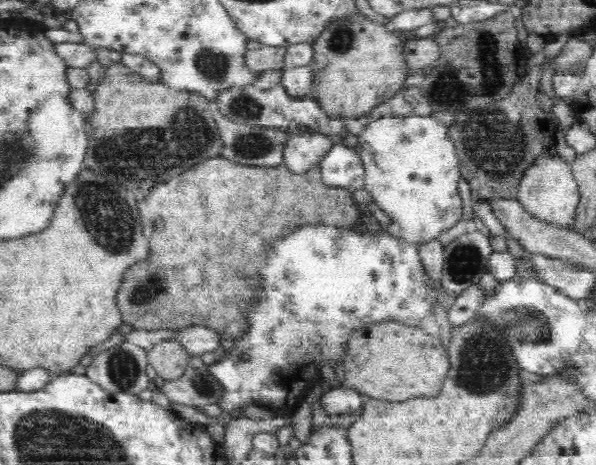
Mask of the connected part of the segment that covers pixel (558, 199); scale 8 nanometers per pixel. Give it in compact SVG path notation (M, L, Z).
M556 153L540 156L519 180L517 188L517 200L528 214L546 223L572 230L575 227L580 195L571 166Z

